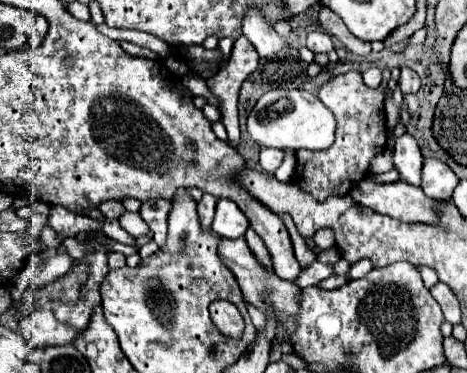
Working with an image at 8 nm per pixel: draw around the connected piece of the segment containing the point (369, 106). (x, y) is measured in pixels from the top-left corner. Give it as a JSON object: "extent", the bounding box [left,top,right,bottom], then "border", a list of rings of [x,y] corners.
{"extent":[290,72,386,202],"border":[[[346,72],[336,78],[330,78],[318,92],[320,102],[336,116],[336,140],[330,148],[312,152],[298,150],[296,152],[296,172],[290,182],[294,182],[300,190],[312,194],[318,202],[328,200],[330,196],[346,196],[350,188],[364,180],[370,172],[370,160],[386,150],[386,114],[384,114],[384,96],[386,86],[368,88],[362,82],[360,72]]]}

